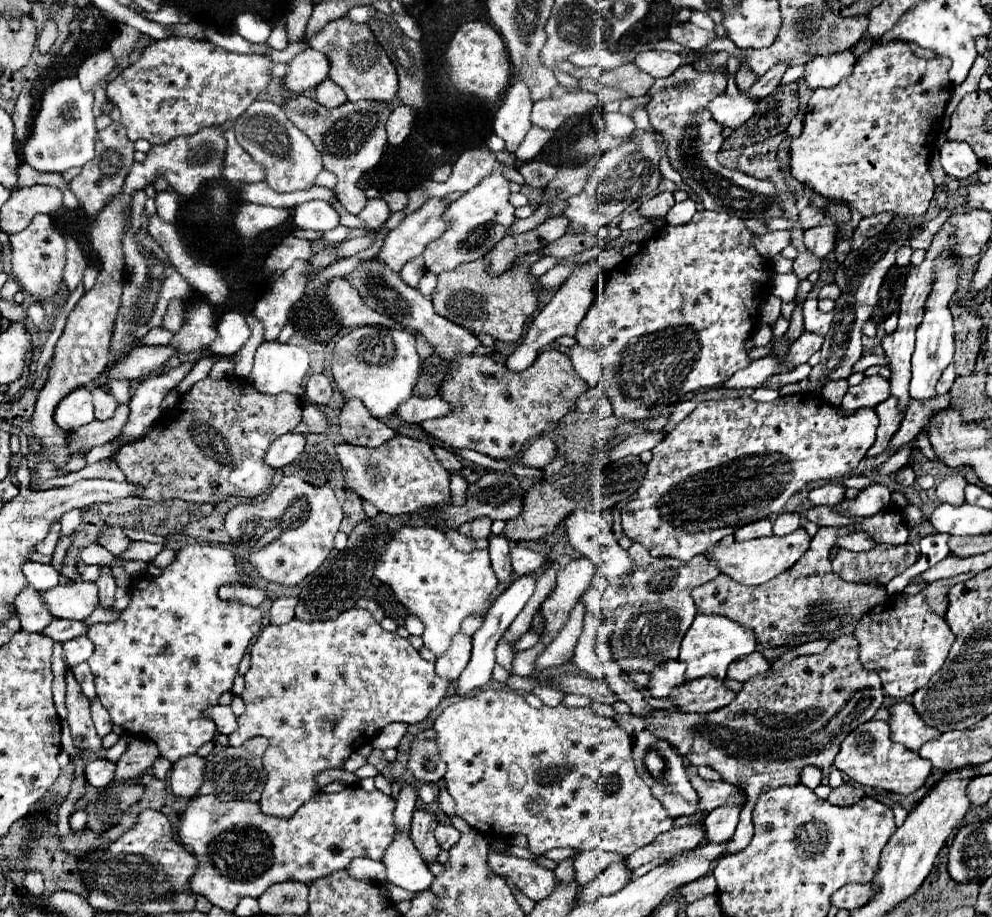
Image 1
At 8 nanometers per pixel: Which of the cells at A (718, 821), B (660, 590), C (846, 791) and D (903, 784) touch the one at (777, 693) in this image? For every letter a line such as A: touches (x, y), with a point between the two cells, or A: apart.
A: touches (740, 810)
B: touches (612, 651)
C: apart
D: touches (848, 734)

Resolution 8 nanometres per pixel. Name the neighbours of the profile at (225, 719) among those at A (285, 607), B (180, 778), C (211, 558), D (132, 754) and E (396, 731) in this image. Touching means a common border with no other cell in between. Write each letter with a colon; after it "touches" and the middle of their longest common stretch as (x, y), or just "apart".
A: apart
B: apart
C: touches (211, 717)
D: apart
E: apart

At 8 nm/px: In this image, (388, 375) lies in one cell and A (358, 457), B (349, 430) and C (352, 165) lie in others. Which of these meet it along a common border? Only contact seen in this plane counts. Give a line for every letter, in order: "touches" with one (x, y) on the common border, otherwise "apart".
A: apart
B: touches (364, 406)
C: apart

